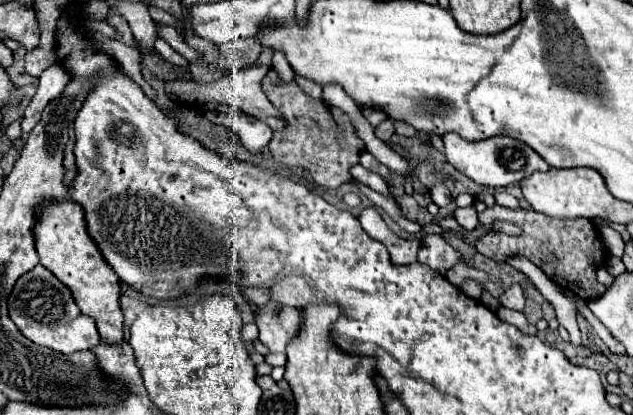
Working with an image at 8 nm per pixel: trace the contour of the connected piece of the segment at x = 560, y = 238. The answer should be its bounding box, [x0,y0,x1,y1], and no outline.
[475,204,609,300]

